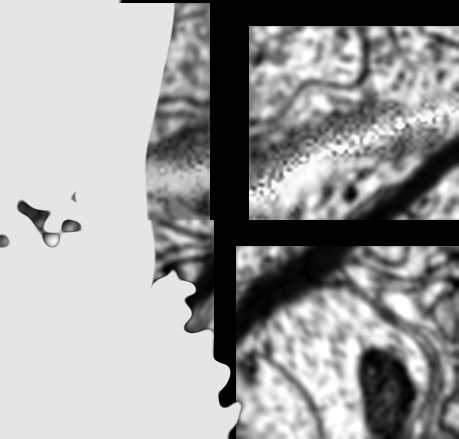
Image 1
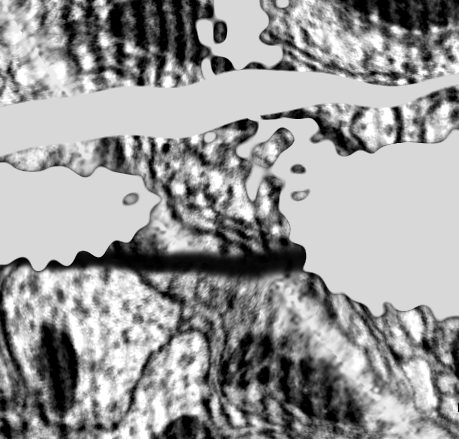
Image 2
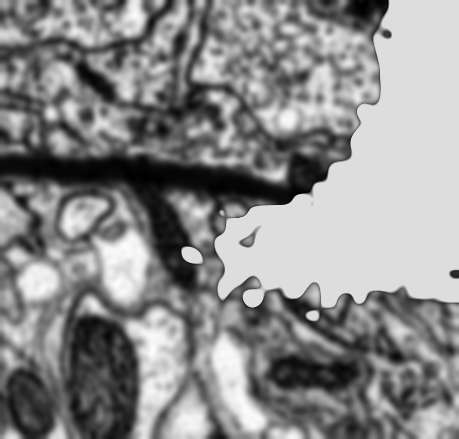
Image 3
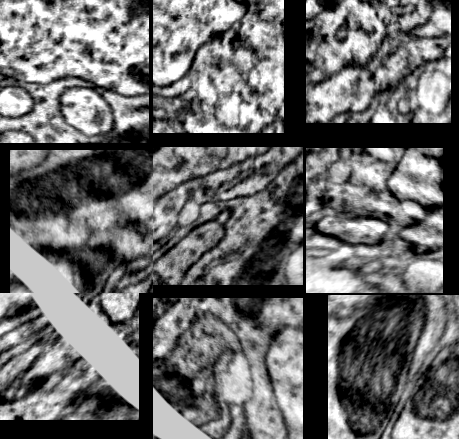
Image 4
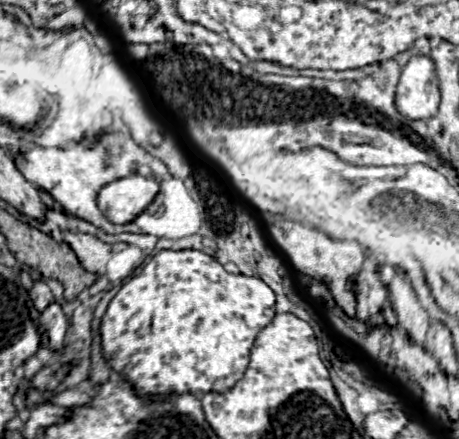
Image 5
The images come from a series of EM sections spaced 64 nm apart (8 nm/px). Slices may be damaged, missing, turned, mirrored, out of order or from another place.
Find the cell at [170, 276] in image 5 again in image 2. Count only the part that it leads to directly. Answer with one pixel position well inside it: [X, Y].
[84, 339]

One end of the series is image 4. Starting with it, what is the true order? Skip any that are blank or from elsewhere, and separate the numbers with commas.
4, 3, 1, 2, 5

